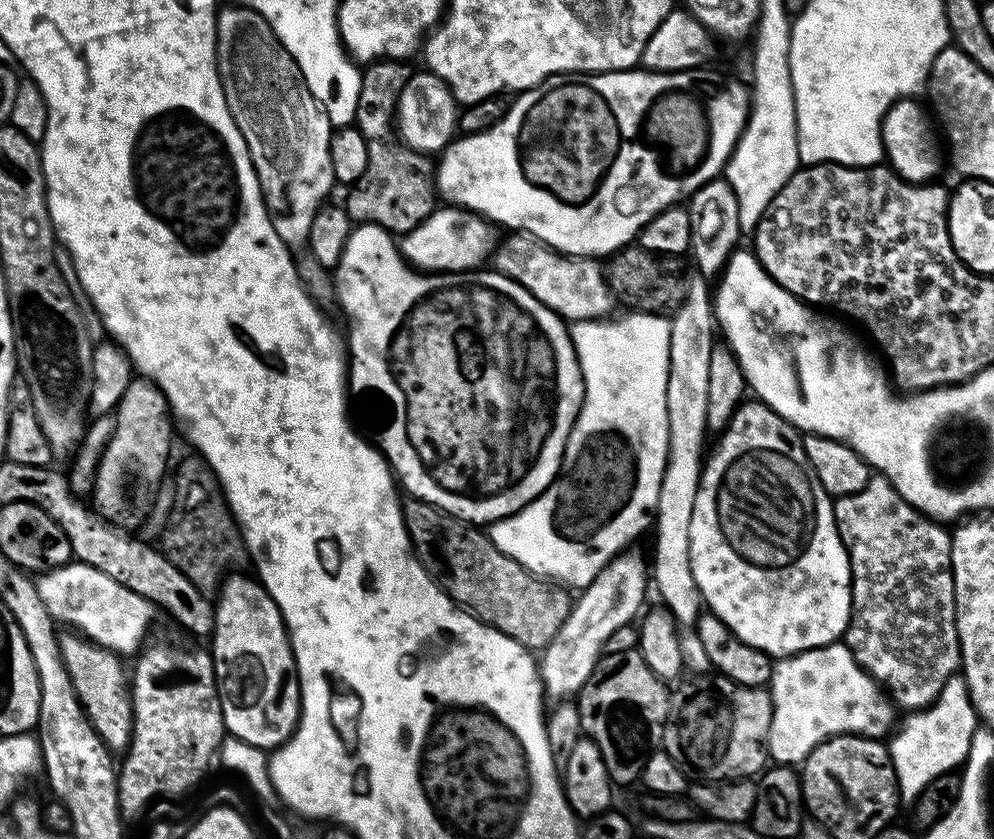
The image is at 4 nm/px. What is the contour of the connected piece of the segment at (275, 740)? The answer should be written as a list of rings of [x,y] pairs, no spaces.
[[[248,576],[223,577],[219,585],[220,597],[215,597],[216,627],[210,637],[210,655],[220,693],[224,727],[228,736],[250,742],[256,748],[275,749],[291,737],[297,723],[298,677],[294,671],[296,656],[284,623],[284,616],[274,598],[265,590],[259,579]]]

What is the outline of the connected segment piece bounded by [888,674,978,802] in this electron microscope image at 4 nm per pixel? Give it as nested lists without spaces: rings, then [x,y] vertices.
[[[960,674],[949,678],[934,703],[905,716],[908,717],[905,718],[900,733],[898,728],[891,737],[888,752],[892,755],[892,765],[896,771],[899,799],[912,802],[939,776],[949,775],[967,761],[972,735],[978,727],[978,717],[972,709],[968,687]]]

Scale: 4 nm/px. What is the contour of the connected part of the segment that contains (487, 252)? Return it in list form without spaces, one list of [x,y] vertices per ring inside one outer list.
[[[444,206],[420,221],[402,240],[402,252],[417,269],[453,268],[460,272],[472,268],[493,255],[498,243],[497,229],[485,217],[459,206]]]

